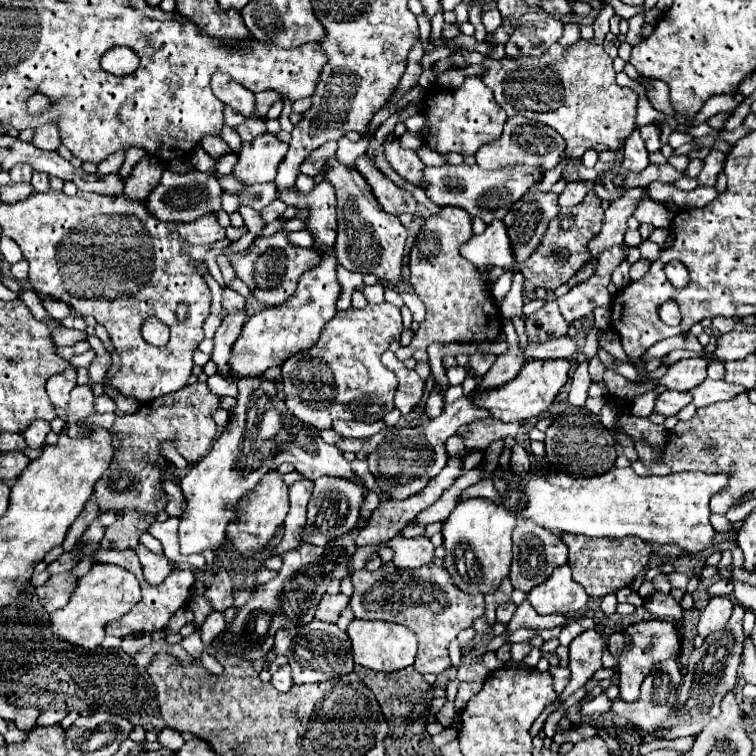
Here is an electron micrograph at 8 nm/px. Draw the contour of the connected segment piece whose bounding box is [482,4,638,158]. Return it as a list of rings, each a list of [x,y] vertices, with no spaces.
[[[606,4],[594,20],[592,40],[578,40],[568,48],[552,44],[536,58],[484,60],[488,72],[482,80],[492,88],[496,102],[506,110],[506,114],[528,116],[530,120],[540,120],[554,128],[566,140],[566,156],[570,158],[580,158],[596,144],[604,144],[616,152],[636,128],[638,94],[616,84],[612,58],[602,48],[604,36],[610,32],[608,20],[612,16],[614,8]]]

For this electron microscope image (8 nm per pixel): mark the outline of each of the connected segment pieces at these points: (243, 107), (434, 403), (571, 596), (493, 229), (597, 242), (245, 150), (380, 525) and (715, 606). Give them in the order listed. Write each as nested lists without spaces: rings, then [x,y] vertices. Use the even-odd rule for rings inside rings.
[[[214,72],[210,80],[212,92],[216,98],[220,98],[224,104],[232,106],[236,112],[244,114],[248,120],[256,120],[254,116],[254,94],[248,92],[242,84],[236,84],[228,74]]]
[[[434,388],[430,398],[428,398],[428,402],[426,402],[426,416],[428,418],[436,418],[442,412],[442,408],[444,408],[444,400],[442,400],[442,396]]]
[[[564,564],[556,568],[546,582],[532,588],[528,600],[538,614],[570,614],[586,606],[588,594],[572,580],[572,572],[568,564]]]
[[[494,220],[494,224],[488,226],[480,236],[472,236],[470,240],[466,240],[460,246],[460,254],[476,268],[482,266],[510,268],[514,264],[502,220]]]
[[[632,188],[632,190],[624,192],[624,196],[620,196],[618,200],[614,200],[610,204],[610,208],[606,210],[606,220],[604,220],[600,234],[594,240],[590,240],[590,246],[588,246],[592,258],[596,258],[604,248],[620,244],[624,240],[626,222],[634,214],[634,210],[642,198],[654,200],[648,194],[648,188]]]
[[[262,134],[252,142],[242,142],[232,176],[248,186],[260,182],[274,182],[278,164],[286,156],[286,152],[288,144],[276,140],[272,134]]]
[[[450,458],[448,464],[446,464],[446,468],[444,468],[434,480],[430,480],[428,486],[426,486],[420,494],[410,496],[408,500],[382,502],[382,504],[372,512],[372,516],[370,516],[370,520],[368,520],[368,524],[366,524],[366,528],[364,528],[364,532],[358,534],[358,538],[356,538],[356,546],[362,548],[362,546],[368,546],[368,544],[380,544],[380,542],[388,542],[388,540],[392,540],[392,536],[400,534],[400,530],[402,530],[406,524],[410,524],[422,510],[426,510],[428,506],[432,506],[432,504],[442,496],[442,492],[448,490],[448,488],[454,484],[454,480],[456,480],[462,472],[464,472],[464,470],[462,470],[462,460],[460,460],[460,458]]]
[[[728,596],[710,598],[708,606],[702,610],[700,620],[698,620],[698,634],[706,638],[708,634],[720,630],[730,620],[732,608],[734,608],[734,602]]]

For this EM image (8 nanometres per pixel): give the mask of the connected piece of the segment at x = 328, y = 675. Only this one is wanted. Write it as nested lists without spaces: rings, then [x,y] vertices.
[[[312,620],[310,624],[304,624],[300,628],[280,630],[276,634],[274,650],[278,654],[284,654],[290,658],[294,684],[306,684],[306,682],[316,684],[316,682],[334,680],[344,674],[350,674],[354,668],[348,634],[344,630],[340,630],[336,624],[328,624],[328,622],[320,622],[320,620]]]

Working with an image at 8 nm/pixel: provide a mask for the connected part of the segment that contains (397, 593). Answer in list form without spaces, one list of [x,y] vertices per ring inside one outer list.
[[[426,564],[416,570],[404,570],[404,580],[392,580],[390,576],[378,578],[374,572],[356,570],[352,572],[354,594],[350,598],[350,608],[356,618],[362,620],[384,620],[410,628],[418,638],[418,654],[414,668],[420,674],[442,674],[450,668],[448,644],[456,638],[456,634],[464,628],[472,628],[474,618],[484,616],[484,596],[466,594],[456,588],[452,576],[444,566]]]

